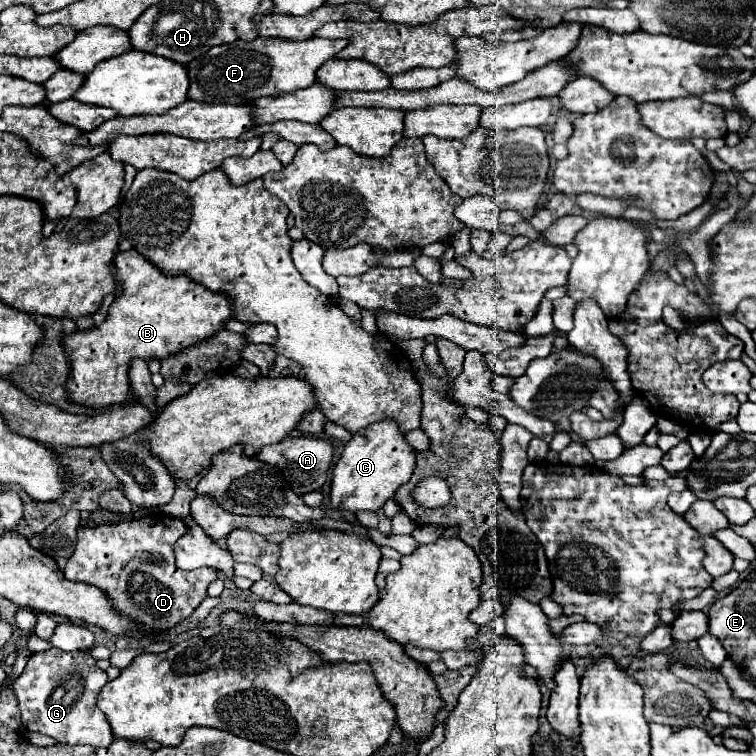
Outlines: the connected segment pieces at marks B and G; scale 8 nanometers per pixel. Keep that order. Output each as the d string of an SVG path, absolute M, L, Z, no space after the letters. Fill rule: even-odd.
M136 249L118 251L114 267L122 283L122 295L110 305L106 321L88 331L76 331L64 337L64 347L68 349L68 357L72 357L68 395L72 401L94 409L136 401L128 377L134 359L162 361L172 357L210 339L230 319L228 297L224 293L212 293L186 275L164 273Z
M50 649L32 653L26 669L14 681L14 693L20 703L22 725L28 731L44 733L66 745L92 745L106 747L112 743L112 731L104 713L96 707L96 693L106 685L106 671L94 665L86 653L64 653Z

